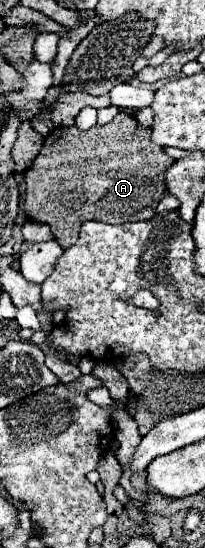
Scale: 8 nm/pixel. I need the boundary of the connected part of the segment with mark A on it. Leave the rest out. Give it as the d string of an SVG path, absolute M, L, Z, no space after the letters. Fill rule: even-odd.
M118 112L118 116L110 124L96 124L90 130L80 130L76 126L70 128L54 128L46 138L40 154L34 164L26 170L26 198L24 212L40 224L48 224L52 228L54 240L68 248L78 240L80 226L86 220L100 220L104 224L124 224L150 220L156 214L156 206L162 200L166 186L164 174L168 166L172 166L174 158L170 158L162 146L156 146L150 140L150 128L144 128L136 122L134 116Z

